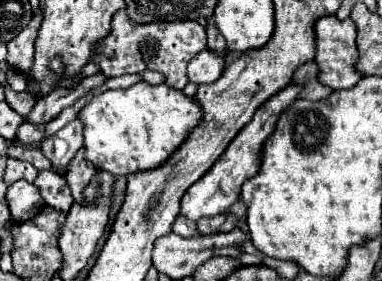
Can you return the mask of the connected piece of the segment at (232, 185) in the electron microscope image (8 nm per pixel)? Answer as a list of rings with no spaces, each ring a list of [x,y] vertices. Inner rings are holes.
[[[288,84],[284,90],[280,90],[268,102],[262,104],[262,108],[250,120],[250,124],[246,124],[236,134],[236,138],[230,142],[230,146],[224,150],[224,154],[216,160],[216,164],[194,186],[190,186],[190,190],[186,190],[186,194],[180,202],[180,214],[182,216],[198,222],[202,218],[212,218],[212,216],[218,216],[218,214],[226,214],[230,210],[230,206],[234,206],[234,202],[240,200],[242,184],[258,172],[258,164],[260,164],[258,158],[262,154],[264,140],[272,134],[280,112],[298,98],[298,92],[300,92],[300,86]]]

